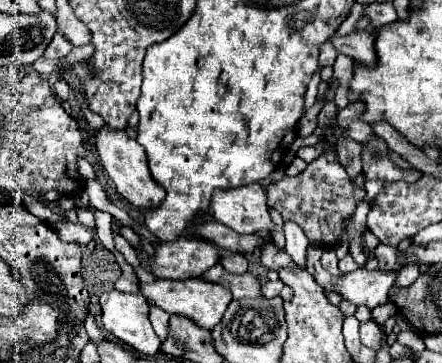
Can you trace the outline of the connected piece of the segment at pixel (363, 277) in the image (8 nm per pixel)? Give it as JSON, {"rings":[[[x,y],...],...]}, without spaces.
{"rings":[[[310,242],[307,247],[307,271],[323,289],[337,291],[343,299],[371,309],[389,299],[389,289],[395,285],[399,271],[369,271],[359,267],[343,277],[333,277],[320,262],[324,249],[322,244],[315,242]]]}

